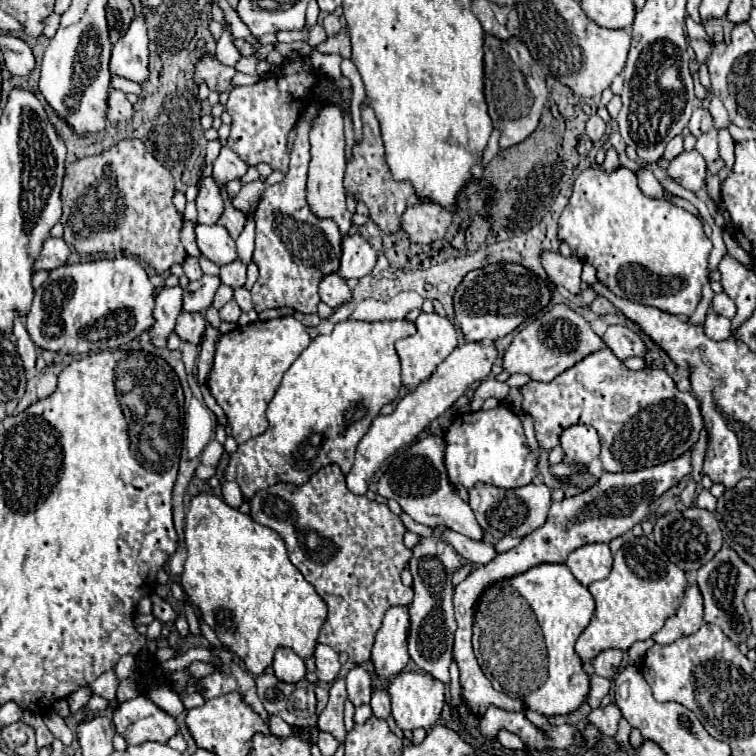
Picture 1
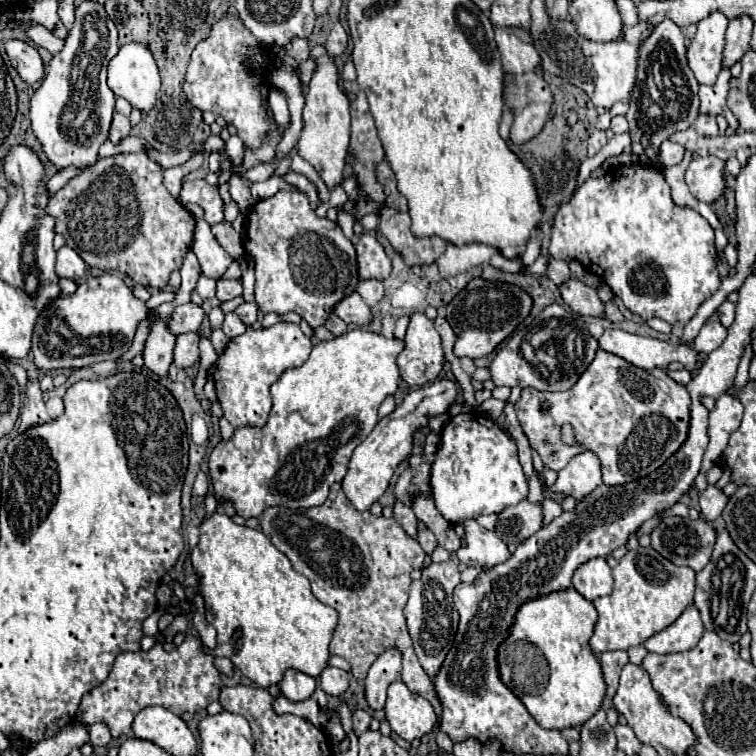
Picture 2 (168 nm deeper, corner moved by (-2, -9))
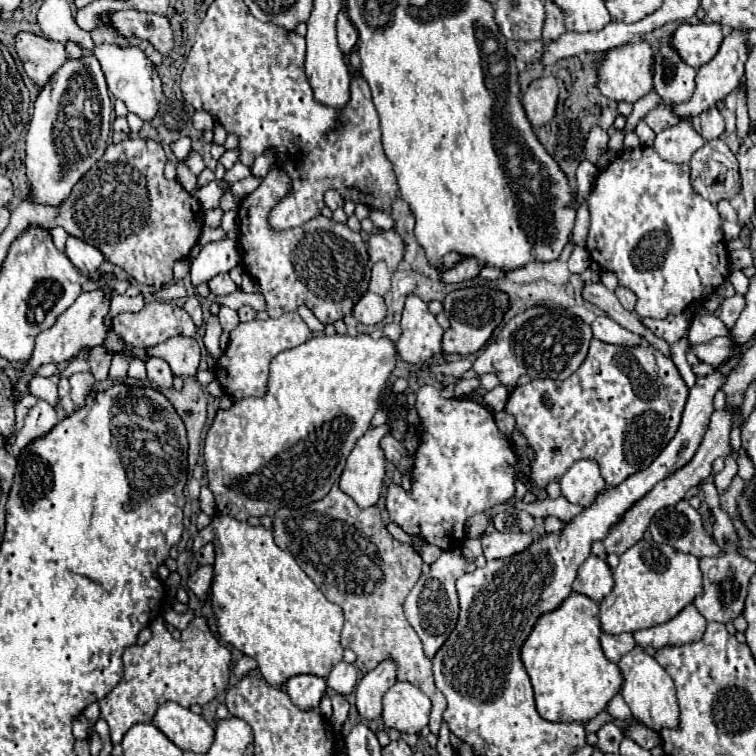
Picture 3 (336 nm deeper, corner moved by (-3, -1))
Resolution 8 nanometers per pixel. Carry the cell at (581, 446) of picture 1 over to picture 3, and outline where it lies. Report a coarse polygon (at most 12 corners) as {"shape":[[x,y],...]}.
{"shape":[[575,461],[561,477],[561,495],[581,507],[605,489],[599,465]]}

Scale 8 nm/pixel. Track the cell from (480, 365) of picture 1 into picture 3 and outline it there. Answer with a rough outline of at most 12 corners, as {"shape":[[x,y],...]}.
{"shape":[[371,427],[351,449],[339,487],[361,509],[379,501],[385,479],[381,439]]}

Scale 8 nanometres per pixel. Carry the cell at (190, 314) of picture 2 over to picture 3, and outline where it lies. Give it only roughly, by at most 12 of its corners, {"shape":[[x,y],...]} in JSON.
{"shape":[[169,303],[121,313],[113,329],[129,359],[175,335],[195,335],[191,315]]}

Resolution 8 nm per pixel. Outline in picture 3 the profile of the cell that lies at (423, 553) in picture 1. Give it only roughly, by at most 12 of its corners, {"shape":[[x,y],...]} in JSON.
{"shape":[[443,551],[403,611],[433,659],[455,629],[465,559]]}

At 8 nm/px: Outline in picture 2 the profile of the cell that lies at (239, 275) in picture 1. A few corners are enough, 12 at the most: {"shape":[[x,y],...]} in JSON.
{"shape":[[218,279],[216,297],[230,301],[242,295],[240,281]]}

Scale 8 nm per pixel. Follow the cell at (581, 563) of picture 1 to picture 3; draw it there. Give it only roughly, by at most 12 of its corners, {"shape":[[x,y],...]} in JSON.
{"shape":[[589,555],[577,571],[573,591],[595,603],[611,593],[611,567]]}

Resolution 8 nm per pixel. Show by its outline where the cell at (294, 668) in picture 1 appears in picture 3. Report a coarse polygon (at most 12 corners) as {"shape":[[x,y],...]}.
{"shape":[[295,675],[285,683],[299,709],[313,709],[325,695],[325,679]]}

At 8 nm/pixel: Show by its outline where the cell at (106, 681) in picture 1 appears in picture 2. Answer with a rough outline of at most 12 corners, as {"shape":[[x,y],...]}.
{"shape":[[104,723],[90,726],[90,743],[105,747],[111,733]]}

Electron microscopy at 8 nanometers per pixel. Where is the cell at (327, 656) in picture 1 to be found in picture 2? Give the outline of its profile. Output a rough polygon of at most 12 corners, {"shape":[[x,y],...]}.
{"shape":[[328,667],[318,685],[324,693],[344,693],[350,685],[346,671]]}

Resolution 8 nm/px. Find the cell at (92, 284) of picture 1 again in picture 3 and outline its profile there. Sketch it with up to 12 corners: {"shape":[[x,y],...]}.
{"shape":[[111,287],[81,293],[35,339],[15,389],[43,363],[63,363],[105,343]]}

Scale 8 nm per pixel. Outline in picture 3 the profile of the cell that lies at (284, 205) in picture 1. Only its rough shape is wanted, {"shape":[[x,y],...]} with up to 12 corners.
{"shape":[[283,169],[239,203],[243,267],[269,317],[327,325],[367,291],[367,245],[327,217],[275,231]]}

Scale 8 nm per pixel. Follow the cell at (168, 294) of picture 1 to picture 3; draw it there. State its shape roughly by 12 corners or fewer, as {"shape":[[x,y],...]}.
{"shape":[[161,357],[147,359],[147,377],[171,387],[171,367]]}

